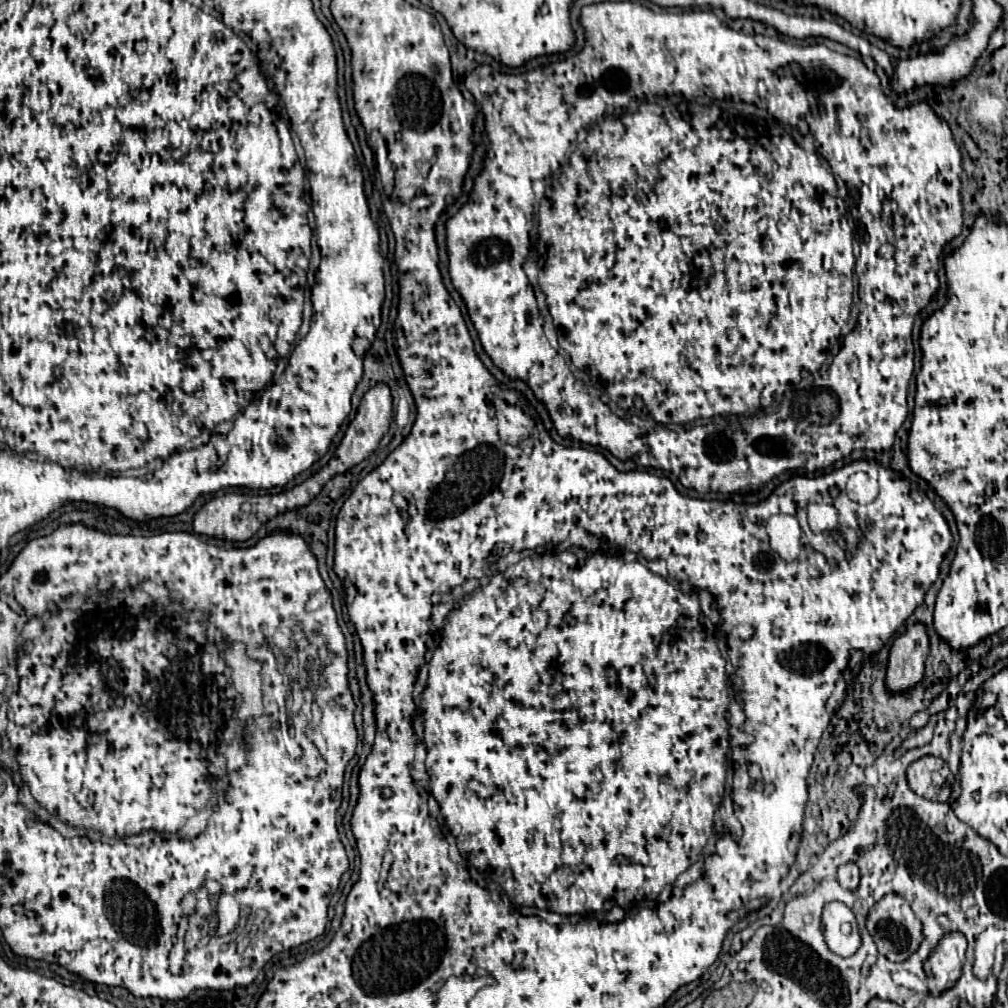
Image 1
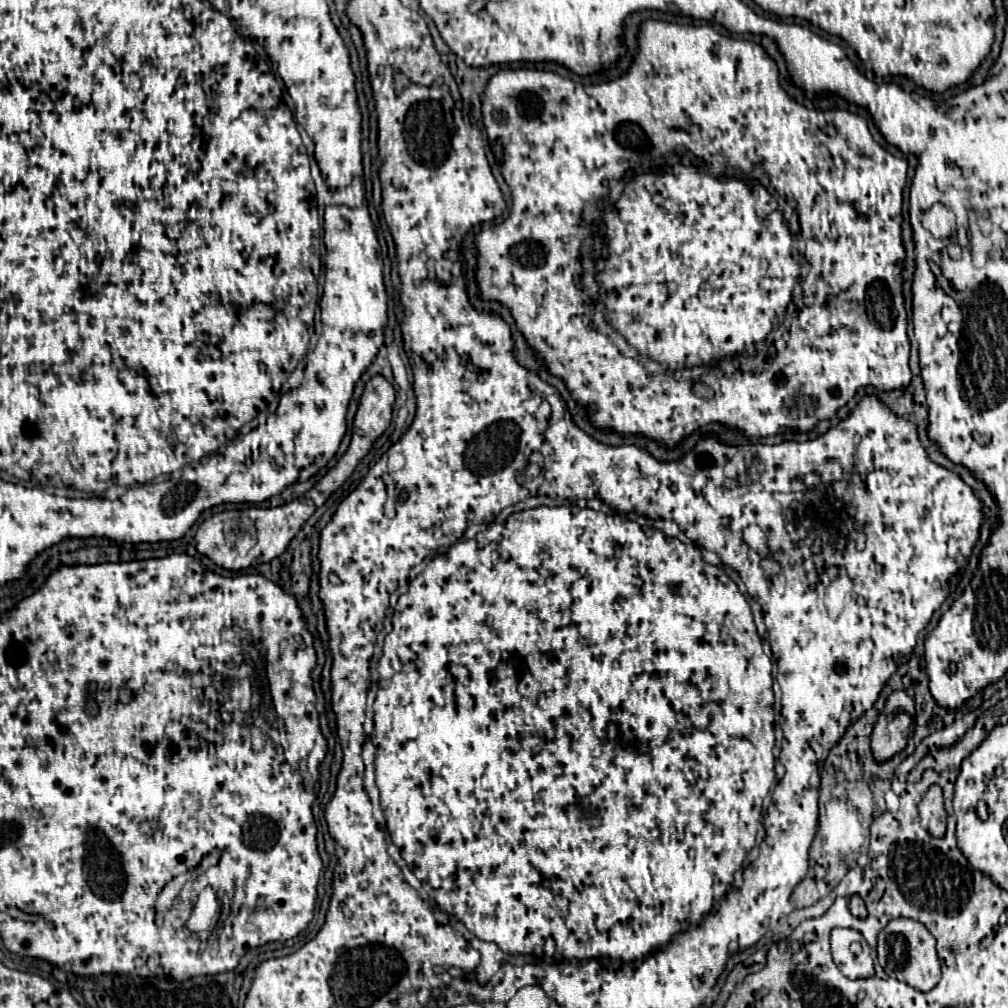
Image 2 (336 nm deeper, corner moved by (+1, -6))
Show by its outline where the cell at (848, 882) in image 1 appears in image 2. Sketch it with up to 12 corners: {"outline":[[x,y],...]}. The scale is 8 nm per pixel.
{"outline":[[857,894],[849,898],[853,916],[867,916],[865,902]]}

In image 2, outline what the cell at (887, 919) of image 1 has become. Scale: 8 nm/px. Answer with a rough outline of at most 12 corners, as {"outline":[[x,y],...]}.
{"outline":[[891,920],[879,964],[917,990],[941,978],[935,938],[917,920]]}

